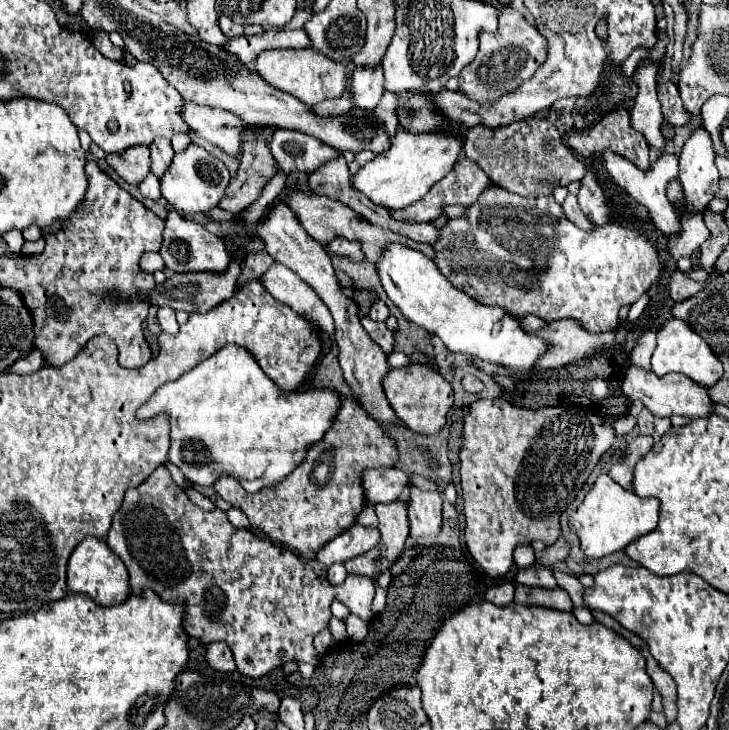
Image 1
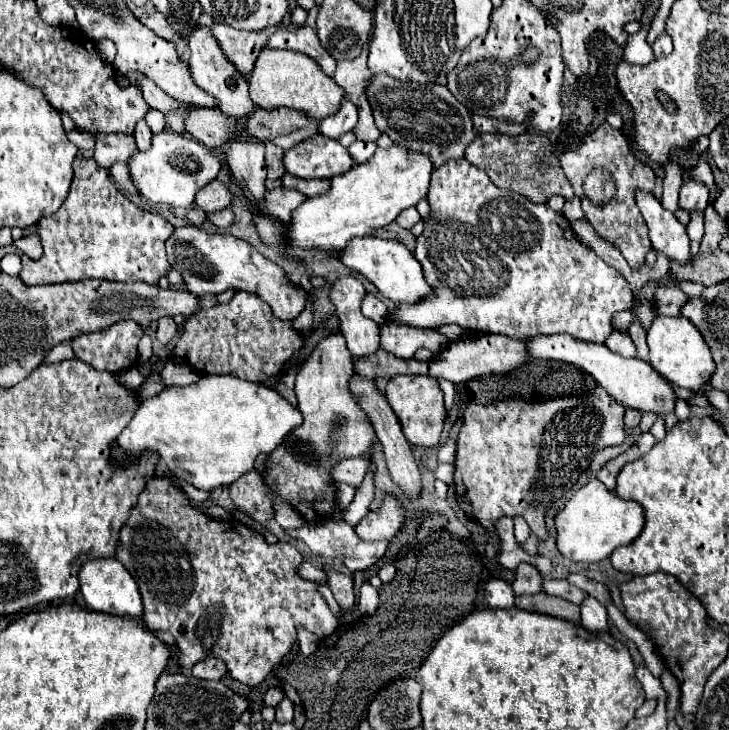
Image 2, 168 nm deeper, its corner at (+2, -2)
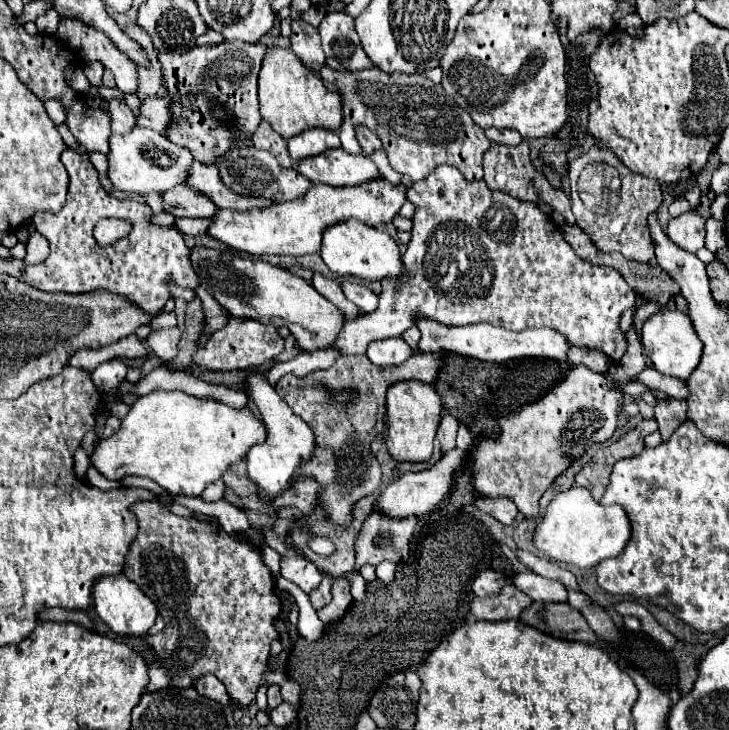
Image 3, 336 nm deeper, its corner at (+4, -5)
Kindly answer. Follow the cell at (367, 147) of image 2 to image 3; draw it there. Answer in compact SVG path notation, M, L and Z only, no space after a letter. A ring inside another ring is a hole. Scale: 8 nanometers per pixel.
M323 67L319 71L321 79L335 83L337 89L343 95L343 125L339 131L339 137L343 141L343 149L349 153L360 153L361 147L355 139L355 129L359 125L371 129L381 141L383 141L383 149L387 153L389 165L399 171L401 175L407 175L411 181L419 181L425 179L429 173L433 173L439 165L447 163L457 167L463 177L467 181L479 181L483 179L483 155L485 151L491 147L491 141L485 137L483 129L477 127L477 123L473 123L473 119L469 117L469 113L465 113L461 107L457 107L457 103L453 103L453 97L447 97L441 85L435 85L431 79L427 79L425 75L405 75L405 73L383 73L377 71L377 67L371 69L361 69L361 71L333 71L329 67ZM427 141L427 161L415 161L423 155L423 147Z

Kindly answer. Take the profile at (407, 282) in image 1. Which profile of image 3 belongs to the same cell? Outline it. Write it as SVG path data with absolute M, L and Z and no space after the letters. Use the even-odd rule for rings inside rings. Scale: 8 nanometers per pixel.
M345 219L333 223L323 231L321 257L331 271L339 275L353 275L365 281L381 281L385 277L401 275L403 271L401 255L395 239L389 237L385 231L369 227L357 219Z

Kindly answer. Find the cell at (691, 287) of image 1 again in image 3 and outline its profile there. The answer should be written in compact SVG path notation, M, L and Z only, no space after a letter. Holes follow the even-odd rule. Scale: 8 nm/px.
M643 303L639 309L637 309L637 313L635 313L635 329L637 329L637 333L641 331L641 327L643 327L643 323L653 315L653 313L657 313L657 311L661 311L663 307L661 305L657 305L657 303Z

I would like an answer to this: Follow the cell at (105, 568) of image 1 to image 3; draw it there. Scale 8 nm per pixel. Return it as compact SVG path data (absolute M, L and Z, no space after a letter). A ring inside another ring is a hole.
M123 573L113 577L101 577L93 587L93 603L101 621L107 623L119 635L145 637L157 617L157 607L153 605L153 601L147 599L143 591L135 583L131 583Z

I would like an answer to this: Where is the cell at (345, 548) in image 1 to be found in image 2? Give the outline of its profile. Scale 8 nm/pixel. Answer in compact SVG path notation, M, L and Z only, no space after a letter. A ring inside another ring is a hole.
M385 498L379 512L369 512L357 526L355 532L361 540L377 542L377 540L391 540L405 518L405 508L397 498Z

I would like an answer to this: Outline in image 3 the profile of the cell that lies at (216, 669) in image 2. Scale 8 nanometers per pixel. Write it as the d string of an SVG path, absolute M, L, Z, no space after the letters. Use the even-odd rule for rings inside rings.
M203 675L203 677L199 677L199 679L195 681L195 689L199 691L199 695L205 695L207 699L217 701L217 703L223 705L223 707L229 705L229 695L227 695L227 691L225 691L225 685L223 685L217 677L213 677L213 675Z

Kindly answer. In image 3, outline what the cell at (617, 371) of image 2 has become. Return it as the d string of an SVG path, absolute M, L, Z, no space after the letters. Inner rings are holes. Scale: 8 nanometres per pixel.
M417 319L417 327L421 331L419 339L419 351L423 353L435 353L435 351L447 351L447 353L459 353L467 357L477 357L481 361L491 363L503 363L509 359L523 359L523 357L541 357L541 359L557 359L565 361L569 343L565 335L553 331L553 329L525 329L525 331L507 331L503 327L493 327L489 323L479 325L465 325L465 327L445 327L441 323L433 323L433 319Z

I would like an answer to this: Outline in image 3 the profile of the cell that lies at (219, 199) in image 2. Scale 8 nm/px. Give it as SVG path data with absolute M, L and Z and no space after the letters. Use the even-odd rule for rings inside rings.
M181 185L173 187L173 191L165 191L161 195L163 199L163 211L175 215L175 217L199 217L199 219L209 219L217 207L201 193Z

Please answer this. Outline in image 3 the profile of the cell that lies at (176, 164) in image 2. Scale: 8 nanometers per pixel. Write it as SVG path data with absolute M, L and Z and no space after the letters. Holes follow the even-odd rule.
M135 127L133 131L129 131L129 135L113 133L109 137L107 163L109 163L107 177L115 189L145 195L149 191L163 193L183 183L187 177L187 167L193 163L193 157L185 147L177 147L175 143L169 143L169 139L163 137L161 133Z

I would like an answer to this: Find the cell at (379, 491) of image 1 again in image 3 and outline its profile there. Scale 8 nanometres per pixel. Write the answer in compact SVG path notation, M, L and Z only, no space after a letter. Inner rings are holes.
M249 373L245 377L247 385L247 397L259 405L261 419L267 429L267 439L265 445L253 445L245 457L247 461L247 473L249 477L261 487L261 497L265 503L271 495L277 495L289 487L289 479L293 471L307 459L311 459L311 453L315 449L315 437L311 427L299 419L293 411L289 411L287 403L277 395L277 391L267 383L265 375L261 373Z

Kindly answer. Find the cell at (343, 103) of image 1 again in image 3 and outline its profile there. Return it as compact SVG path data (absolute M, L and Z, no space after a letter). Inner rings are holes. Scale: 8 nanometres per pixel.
M153 97L153 99L143 99L137 115L137 125L165 133L171 121L169 113L169 99L163 97Z

